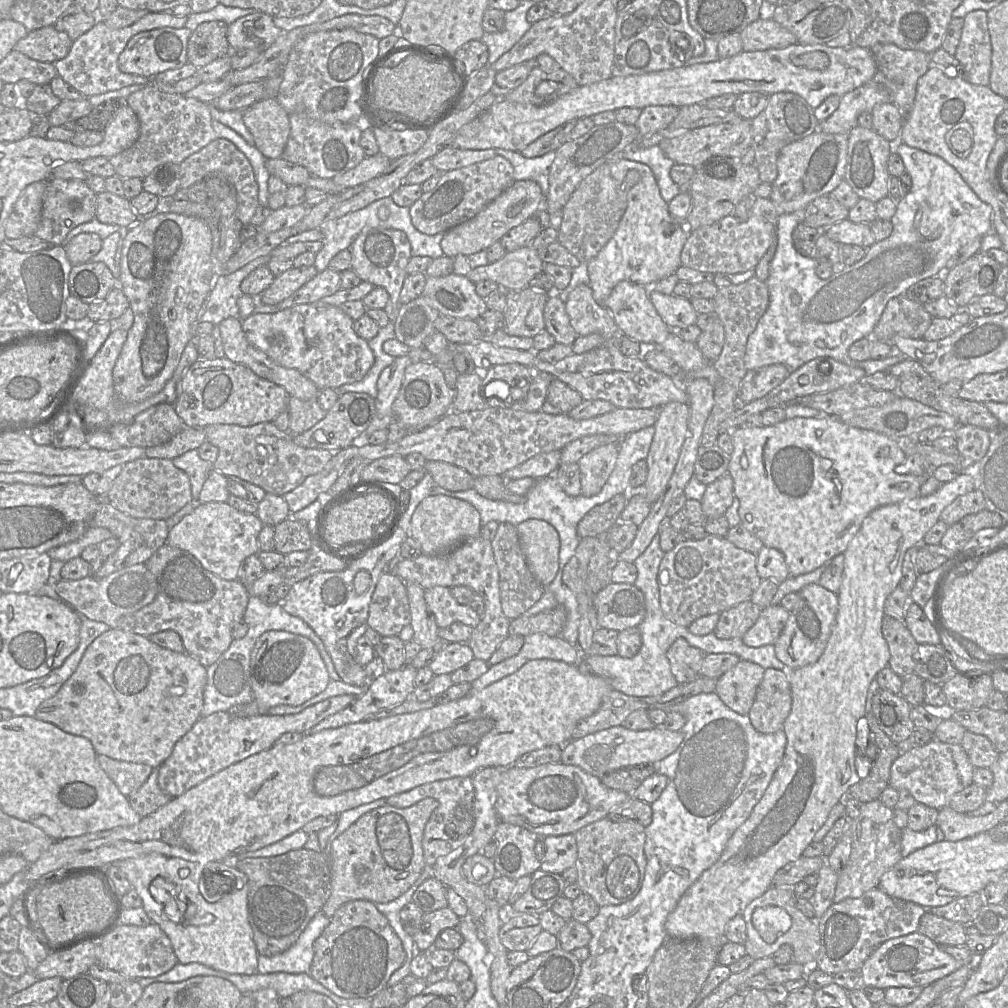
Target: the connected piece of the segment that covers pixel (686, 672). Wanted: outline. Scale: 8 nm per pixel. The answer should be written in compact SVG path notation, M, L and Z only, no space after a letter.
M684 638L676 639L667 651L671 672L678 683L688 683L701 677L704 653Z

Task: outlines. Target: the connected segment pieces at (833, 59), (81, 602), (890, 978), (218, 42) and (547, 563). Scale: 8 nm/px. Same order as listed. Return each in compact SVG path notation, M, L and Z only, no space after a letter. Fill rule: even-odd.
M796 43L785 48L743 50L731 57L719 57L713 62L684 65L641 75L611 76L606 80L578 86L546 105L520 104L498 98L489 108L462 126L450 146L471 150L495 148L520 152L545 133L568 122L592 117L600 112L615 111L623 107L643 109L659 105L682 107L703 104L713 97L725 94L761 92L771 95L777 92L792 92L803 97L815 109L831 95L841 97L855 88L870 83L876 71L876 62L870 50L852 44L849 47L828 47L825 44ZM812 51L826 53L829 65L825 69L808 70L792 63L793 57Z
M140 563L121 568L104 578L97 578L91 573L79 580L61 579L55 589L60 599L77 613L91 620L103 622L110 628L118 628L121 618L154 601L157 595L157 582L146 563Z
M913 932L880 944L865 960L860 971L866 986L887 989L889 987L926 987L953 973L959 967L958 962L929 937Z
M210 21L192 31L187 45L188 63L200 69L228 54L227 26L222 21Z
M529 519L516 526L526 563L535 579L546 589L559 569L560 539L548 522Z

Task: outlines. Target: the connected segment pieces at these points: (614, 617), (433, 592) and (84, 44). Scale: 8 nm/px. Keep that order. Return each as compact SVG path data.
M610 582L596 594L594 604L599 627L618 632L638 627L646 614L644 595L634 584Z
M435 586L424 589L424 598L438 628L445 628L456 622L474 628L481 620L469 605L462 605L456 601L450 588Z
M149 12L136 23L121 29L111 29L105 22L98 19L95 25L86 33L73 41L68 55L54 62L57 74L83 96L100 95L106 92L120 90L124 87L146 84L149 80L143 76L123 73L118 67L118 58L128 41L136 34L158 28L183 28L187 17L177 17L166 13Z

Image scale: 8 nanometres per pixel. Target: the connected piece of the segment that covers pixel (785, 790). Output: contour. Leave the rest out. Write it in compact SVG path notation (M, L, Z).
M964 469L963 472L954 480L943 483L938 490L928 496L918 495L917 497L904 499L903 501L884 505L873 510L862 522L861 527L850 541L847 549L844 551L844 570L842 582L837 593L838 596L838 612L835 624L832 628L831 635L821 657L813 664L792 669L789 668L788 679L792 692L791 711L784 721L783 731L787 737L787 744L783 756L783 760L765 790L760 801L753 808L750 816L740 825L728 840L724 851L719 859L708 869L706 869L700 877L686 890L678 901L675 909L668 915L665 922L665 931L670 939L691 939L691 938L709 938L724 936L725 926L729 920L738 914L742 914L746 906L755 898L764 894L772 887L773 878L776 872L786 864L797 860L803 854L804 849L813 841L816 832L824 825L832 807L844 801L848 796L849 788L857 783L860 778L855 768L855 757L858 754L858 731L857 722L865 716L865 705L867 691L871 681L876 678L877 673L884 667L888 666L890 659L890 651L888 644L882 633L882 620L884 617L884 604L888 595L899 585L902 577L902 565L905 552L914 545L923 544L924 536L927 531L939 520L940 515L945 507L951 504L958 496L967 494L977 488L976 469Z

